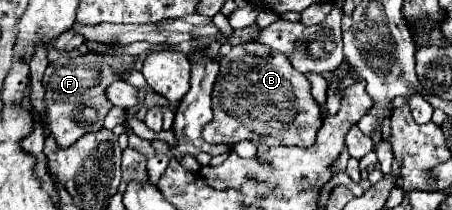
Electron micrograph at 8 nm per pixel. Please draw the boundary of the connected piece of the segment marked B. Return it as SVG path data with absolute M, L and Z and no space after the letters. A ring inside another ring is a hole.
M258 41L242 43L236 45L228 57L220 59L220 69L222 73L218 75L218 83L214 85L212 91L212 111L214 119L204 127L202 137L208 143L224 143L224 145L234 145L240 141L252 141L254 145L298 145L298 147L308 147L314 145L316 133L322 127L320 111L316 107L316 101L310 93L310 83L308 79L294 71L290 67L290 61L282 53L268 53L266 45Z

